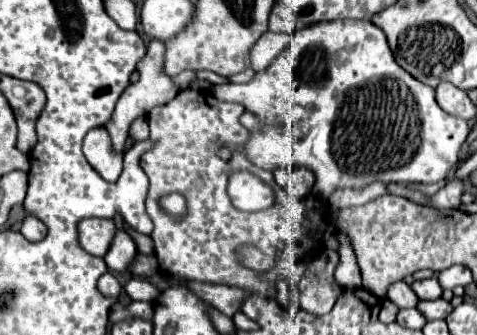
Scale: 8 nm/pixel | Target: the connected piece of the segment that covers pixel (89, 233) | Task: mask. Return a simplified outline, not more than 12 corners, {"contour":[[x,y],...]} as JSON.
{"contour":[[81,219],[79,245],[105,257],[117,229],[111,219]]}

